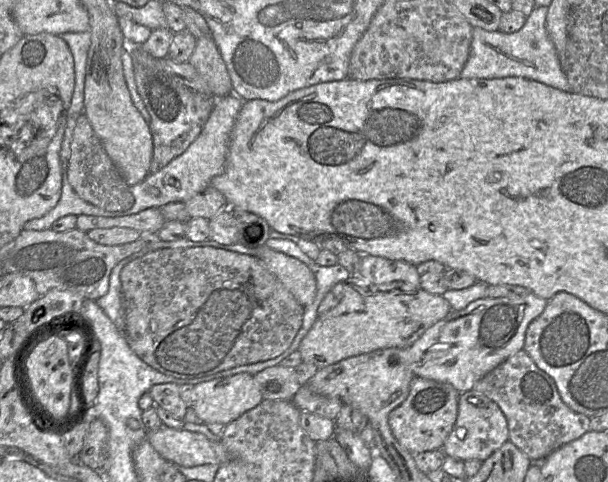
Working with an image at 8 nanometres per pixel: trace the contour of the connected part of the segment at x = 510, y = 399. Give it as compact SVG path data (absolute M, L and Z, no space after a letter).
M524 350L487 373L472 390L498 405L507 421L509 441L530 460L544 460L551 452L589 431L590 418L564 404L553 379L540 370Z

